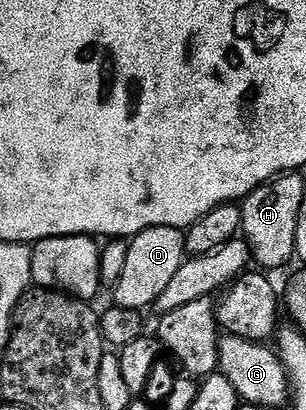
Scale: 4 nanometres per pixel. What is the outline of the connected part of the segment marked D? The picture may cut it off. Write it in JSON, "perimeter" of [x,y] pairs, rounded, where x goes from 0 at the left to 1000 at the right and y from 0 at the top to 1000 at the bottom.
{"perimeter":[[[503,551],[428,578],[412,620],[412,651],[399,656],[399,678],[386,678],[373,695],[376,749],[493,754],[510,732],[529,727],[529,707],[542,707],[542,695],[569,680],[569,668],[595,659],[605,632],[601,566],[585,556]]]}

